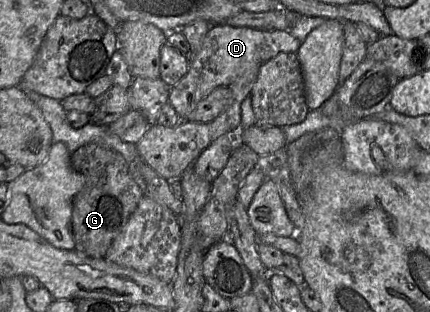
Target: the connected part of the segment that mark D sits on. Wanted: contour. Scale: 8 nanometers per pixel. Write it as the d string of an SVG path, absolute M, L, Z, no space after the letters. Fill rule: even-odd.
M225 23L211 25L202 46L196 54L189 55L190 65L187 74L170 89L169 103L182 120L187 120L200 101L220 86L229 86L249 68L261 66L280 53L297 53L301 42L285 30L260 30L250 27L232 27Z

